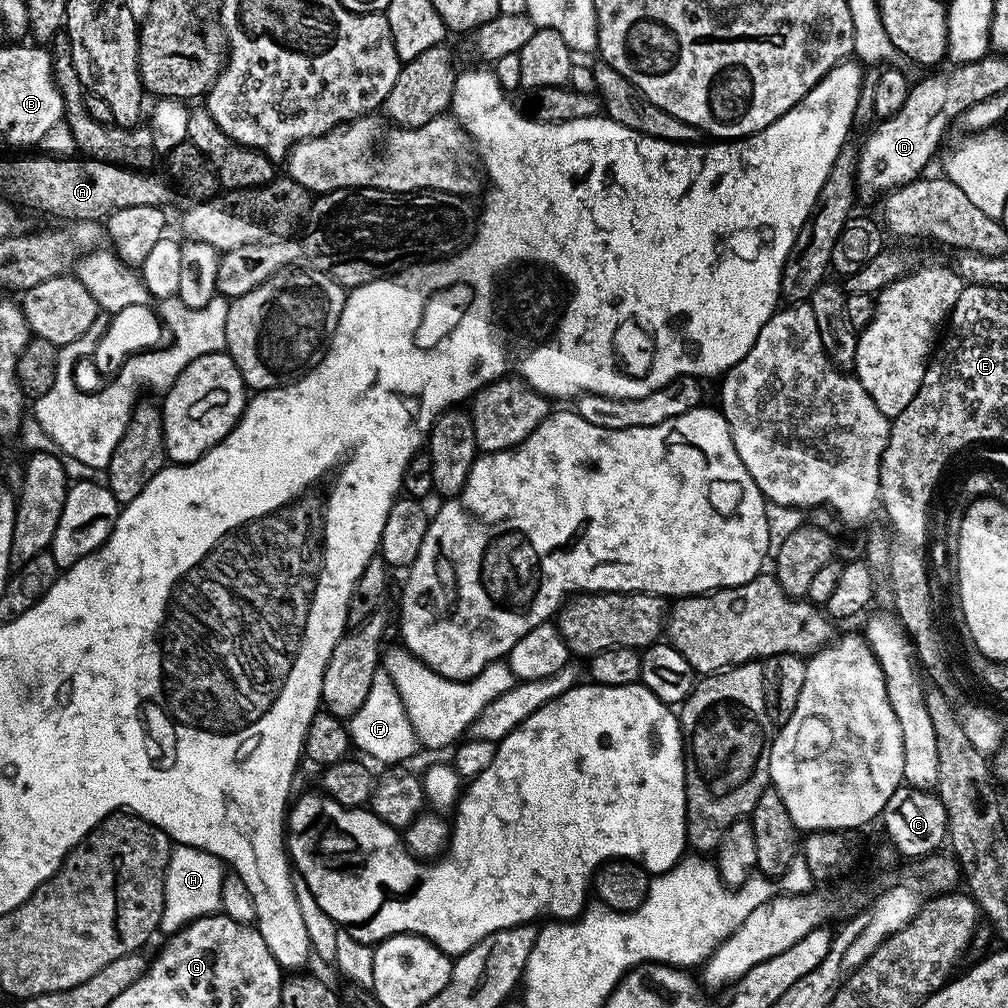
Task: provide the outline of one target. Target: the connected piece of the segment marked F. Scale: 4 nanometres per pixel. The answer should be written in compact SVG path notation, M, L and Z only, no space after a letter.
M382 668L376 670L365 701L355 714L349 717L348 725L353 745L376 761L384 763L384 766L407 763L406 760L410 759L420 746L413 727L410 726L405 707L402 706L402 700L394 689L390 676Z

